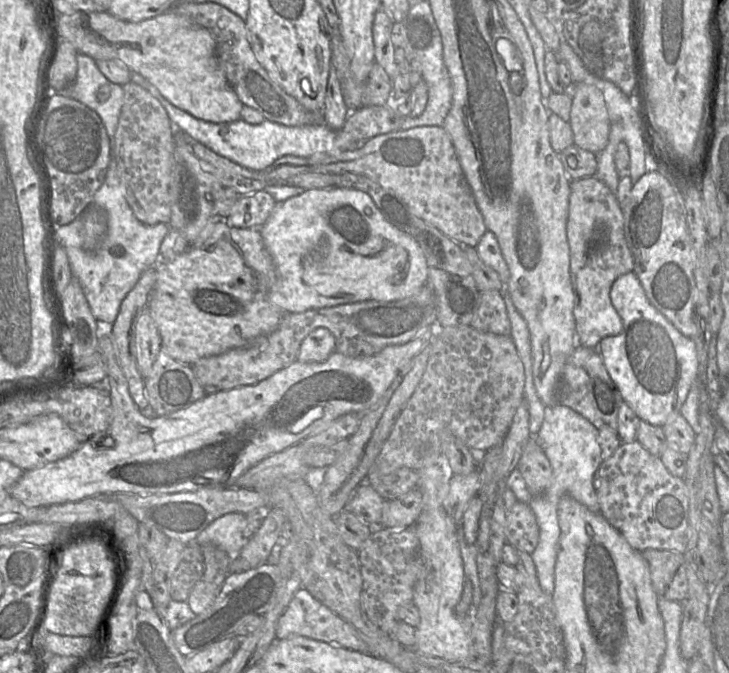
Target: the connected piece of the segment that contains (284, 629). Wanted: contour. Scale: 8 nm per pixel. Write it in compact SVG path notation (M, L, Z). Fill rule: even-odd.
M300 588L294 594L276 626L276 639L282 640L293 635L300 635L353 651L370 654L369 646L357 630L319 600L315 599L304 588Z

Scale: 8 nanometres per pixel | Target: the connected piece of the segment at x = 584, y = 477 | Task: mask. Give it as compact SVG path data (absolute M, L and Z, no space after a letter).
M556 404L545 407L541 428L532 438L536 438L556 477L551 491L565 491L565 495L573 497L589 510L599 512L593 487L594 475L602 462L598 429L571 408Z

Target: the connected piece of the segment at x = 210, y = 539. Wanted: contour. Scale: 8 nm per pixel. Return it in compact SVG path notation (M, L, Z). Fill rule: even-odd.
M228 513L211 522L195 541L203 546L214 544L231 555L238 554L247 540L243 536L246 525L246 515Z

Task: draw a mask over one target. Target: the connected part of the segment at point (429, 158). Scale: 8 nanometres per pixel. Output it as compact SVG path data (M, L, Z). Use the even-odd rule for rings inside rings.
M442 126L415 127L405 131L395 131L375 136L353 151L344 151L338 155L313 155L309 158L284 156L272 165L292 166L296 175L302 173L342 174L346 172L367 176L385 190L400 198L410 210L429 225L442 231L464 247L476 247L487 231L483 216L478 209L473 193L463 174L452 141Z

